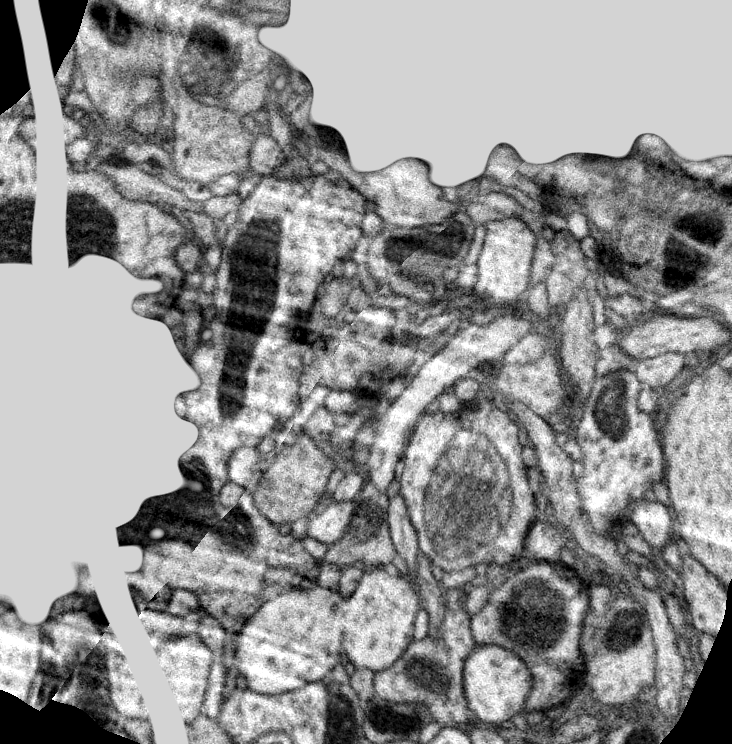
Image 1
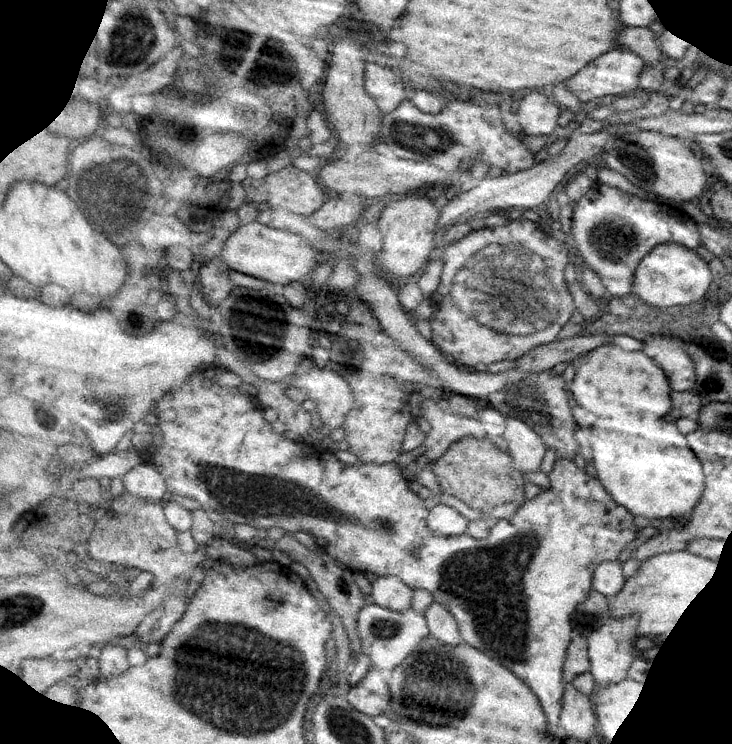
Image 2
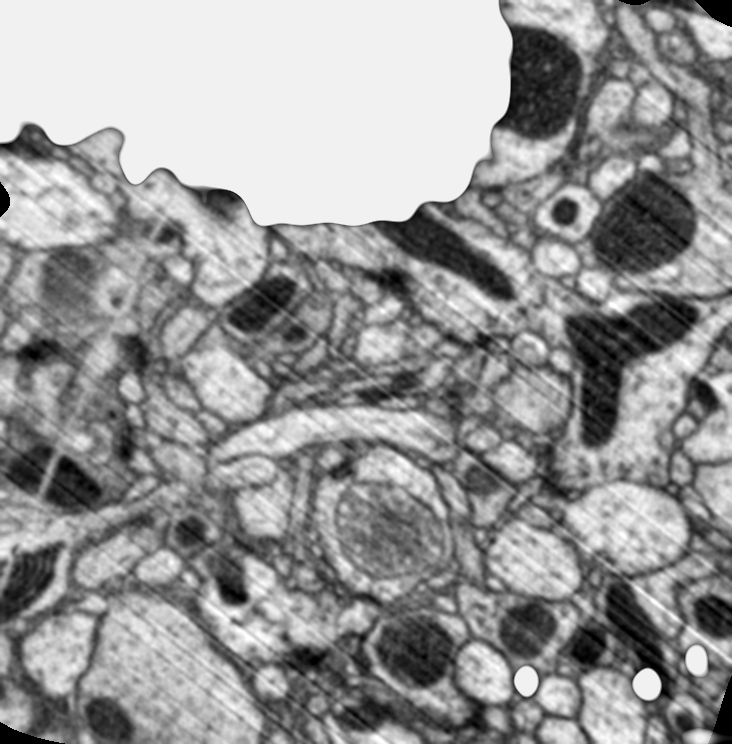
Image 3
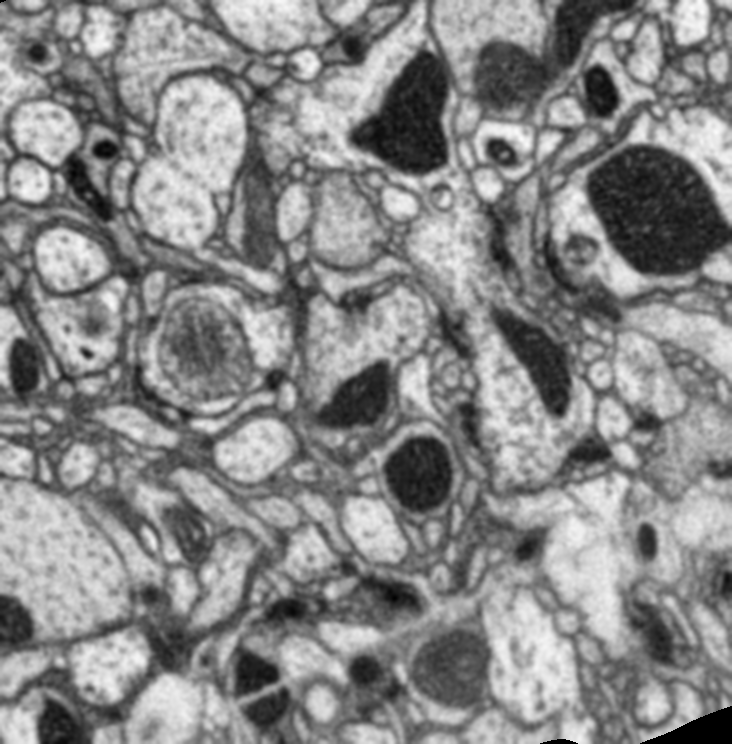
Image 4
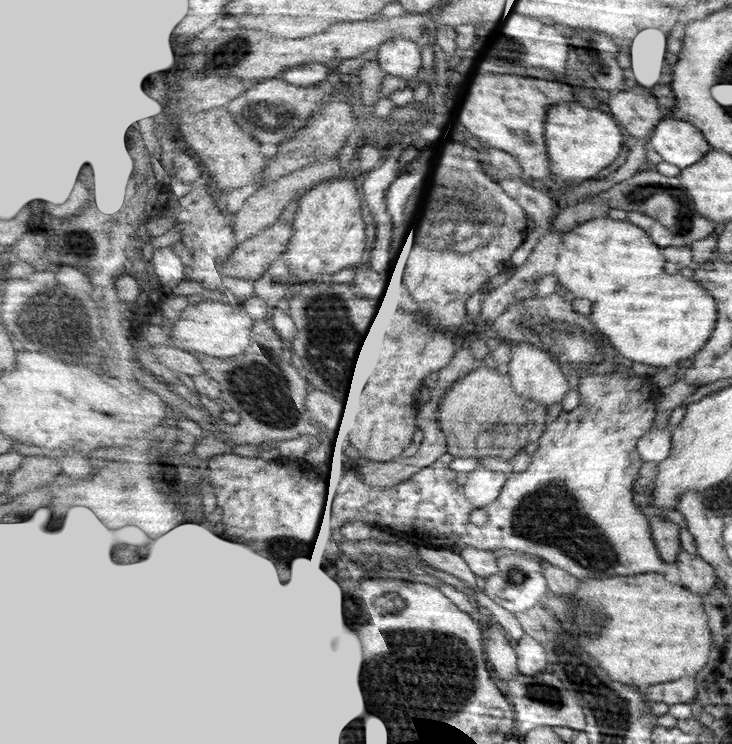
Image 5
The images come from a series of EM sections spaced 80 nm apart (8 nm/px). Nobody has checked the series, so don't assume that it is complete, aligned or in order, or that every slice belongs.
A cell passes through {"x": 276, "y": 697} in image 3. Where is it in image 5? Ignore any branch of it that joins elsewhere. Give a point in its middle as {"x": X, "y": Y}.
{"x": 401, "y": 58}

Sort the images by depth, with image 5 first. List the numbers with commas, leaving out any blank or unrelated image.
5, 4, 2, 1, 3

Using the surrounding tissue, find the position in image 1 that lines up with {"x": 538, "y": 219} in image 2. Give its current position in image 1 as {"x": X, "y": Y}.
{"x": 540, "y": 526}

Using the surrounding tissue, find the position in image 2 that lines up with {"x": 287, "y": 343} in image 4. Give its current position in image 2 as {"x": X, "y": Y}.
{"x": 446, "y": 346}

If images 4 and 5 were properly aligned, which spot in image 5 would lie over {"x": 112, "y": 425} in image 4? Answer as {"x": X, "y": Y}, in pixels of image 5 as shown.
{"x": 419, "y": 95}

